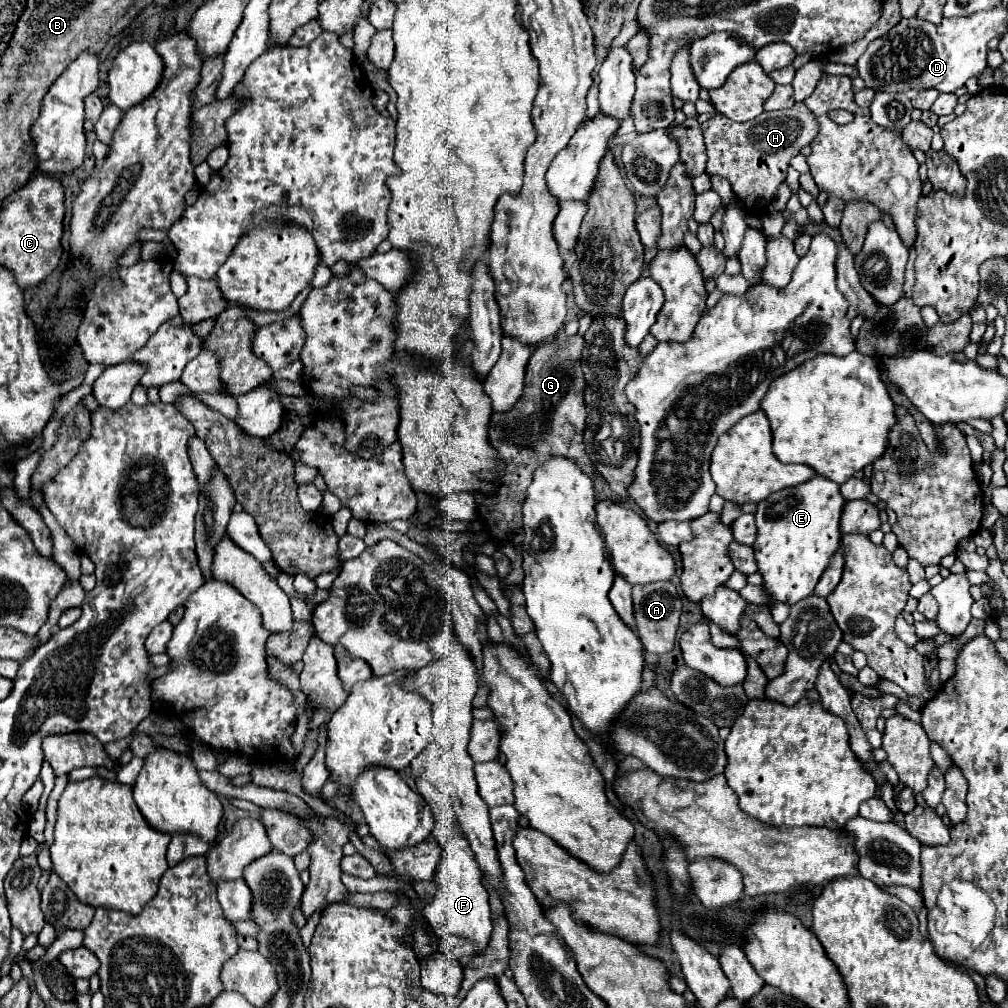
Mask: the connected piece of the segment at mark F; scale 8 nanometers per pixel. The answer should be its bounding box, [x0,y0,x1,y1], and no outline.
[423,828,493,954]

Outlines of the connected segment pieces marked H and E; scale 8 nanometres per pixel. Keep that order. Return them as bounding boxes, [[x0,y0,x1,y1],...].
[[701,102,819,212],[753,476,845,610]]

